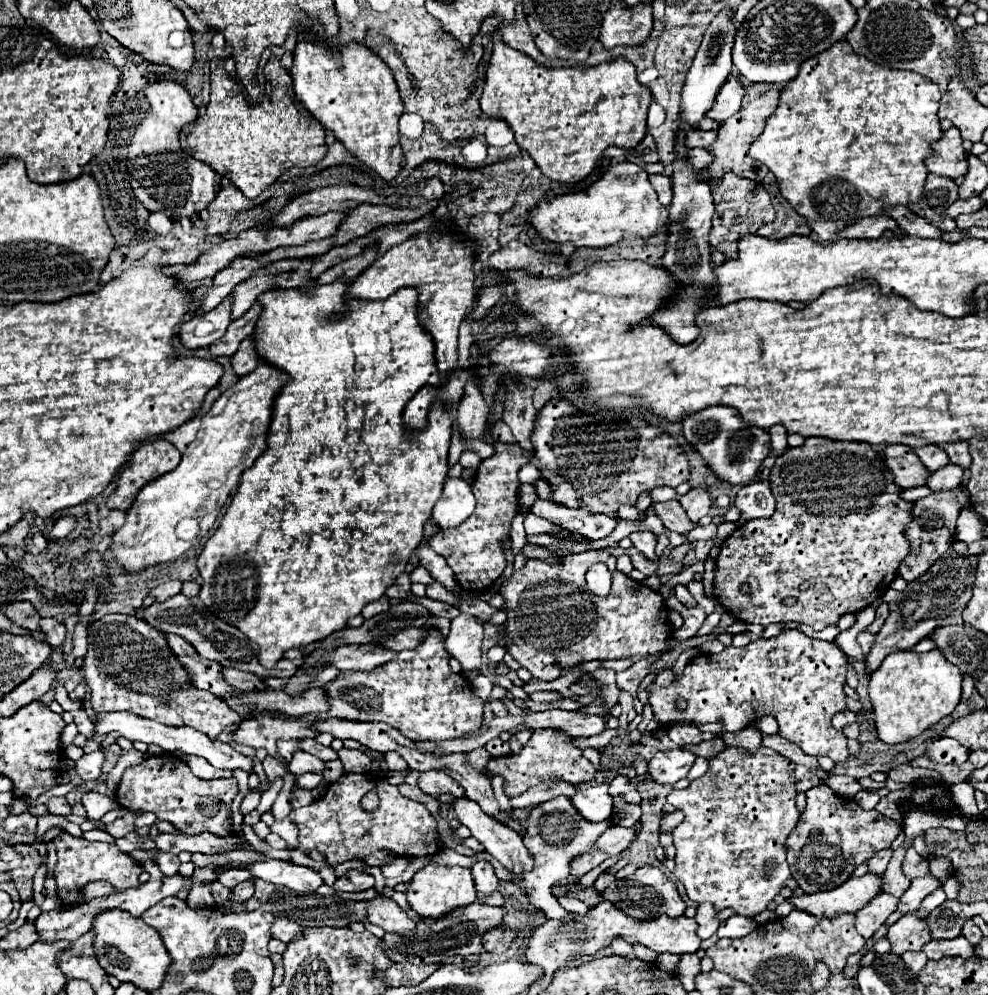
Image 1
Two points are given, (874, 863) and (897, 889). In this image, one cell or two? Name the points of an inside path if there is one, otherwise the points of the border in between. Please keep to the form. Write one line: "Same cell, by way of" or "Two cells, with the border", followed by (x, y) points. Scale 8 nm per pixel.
Two cells, with the border (881, 873), (887, 870), (887, 865), (889, 864), (891, 857), (893, 856), (893, 851)

